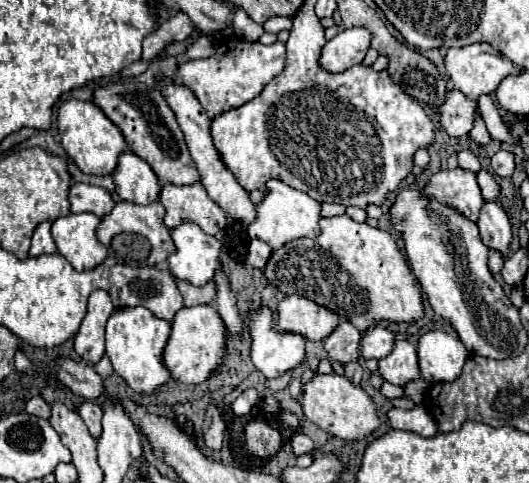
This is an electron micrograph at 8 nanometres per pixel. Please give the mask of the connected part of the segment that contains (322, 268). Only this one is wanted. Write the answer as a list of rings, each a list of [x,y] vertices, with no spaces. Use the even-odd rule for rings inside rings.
[[[347,214],[321,218],[321,234],[317,238],[299,238],[285,244],[281,250],[273,250],[263,274],[269,282],[273,282],[285,294],[297,294],[309,298],[311,302],[319,302],[319,306],[327,306],[327,310],[339,314],[339,318],[349,320],[359,332],[369,330],[377,322],[391,324],[413,324],[423,318],[423,290],[415,276],[411,274],[409,262],[405,254],[399,250],[397,240],[379,228],[371,228],[369,224],[353,222]]]

